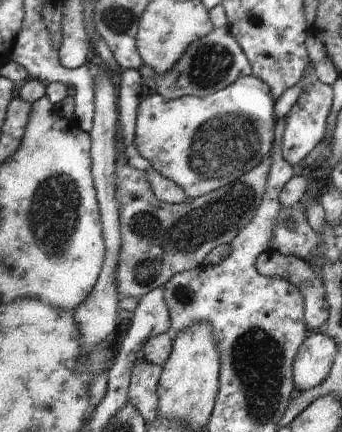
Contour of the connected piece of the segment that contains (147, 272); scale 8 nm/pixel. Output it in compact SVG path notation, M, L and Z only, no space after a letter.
M119 142L115 147L115 199L121 222L120 260L115 275L119 301L123 297L140 299L154 289L163 288L175 274L201 266L212 249L229 245L239 231L251 223L265 195L270 155L237 181L185 203L171 205L153 195L145 171L133 169L127 163Z

